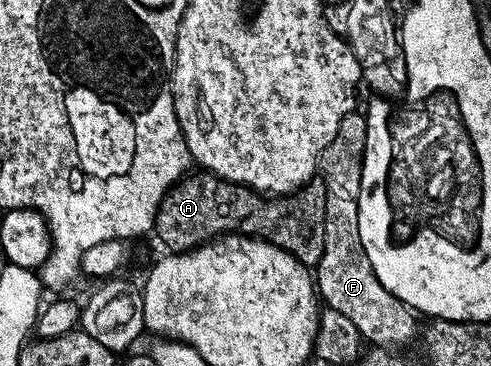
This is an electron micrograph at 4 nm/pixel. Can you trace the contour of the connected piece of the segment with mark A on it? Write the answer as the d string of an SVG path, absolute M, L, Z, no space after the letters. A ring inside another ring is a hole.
M194 172L183 177L168 190L160 203L158 213L154 216L153 232L158 233L159 239L167 245L167 250L185 253L187 249L207 244L215 237L241 233L247 237L261 237L263 241L271 241L276 247L291 253L304 266L318 266L320 255L324 255L324 219L325 208L328 204L326 184L322 179L311 179L294 193L263 195L255 189L220 179L214 173Z

